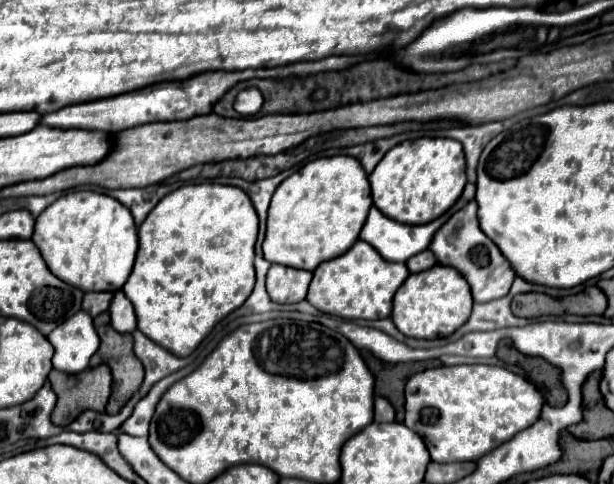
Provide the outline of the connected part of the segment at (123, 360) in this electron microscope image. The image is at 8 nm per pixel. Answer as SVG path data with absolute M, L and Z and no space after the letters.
M101 313L95 317L95 329L99 333L99 339L101 339L101 347L99 351L91 357L91 367L97 367L101 363L105 363L107 359L107 365L111 367L111 373L113 373L113 395L107 403L107 409L105 413L113 415L113 413L119 413L119 409L127 403L127 399L131 399L131 395L135 391L139 391L141 383L143 383L143 365L141 361L135 357L133 353L133 337L131 335L121 335L117 333L111 323L109 323L109 313Z

